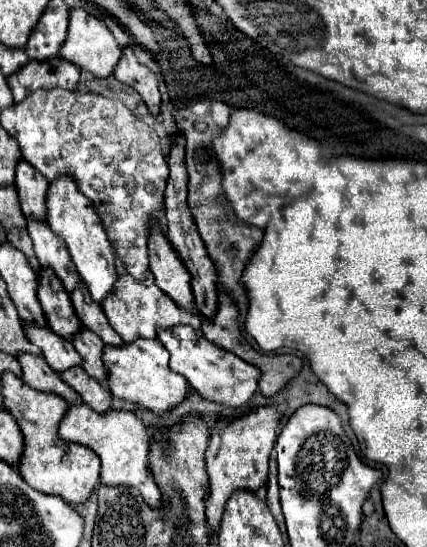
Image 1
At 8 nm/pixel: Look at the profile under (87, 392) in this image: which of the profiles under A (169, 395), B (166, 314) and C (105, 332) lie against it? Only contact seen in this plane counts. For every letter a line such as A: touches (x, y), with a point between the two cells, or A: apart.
A: touches (108, 388)
B: apart
C: apart

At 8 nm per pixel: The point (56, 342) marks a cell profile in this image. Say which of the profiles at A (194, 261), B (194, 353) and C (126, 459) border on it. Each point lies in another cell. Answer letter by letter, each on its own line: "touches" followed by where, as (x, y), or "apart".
A: apart
B: apart
C: apart

